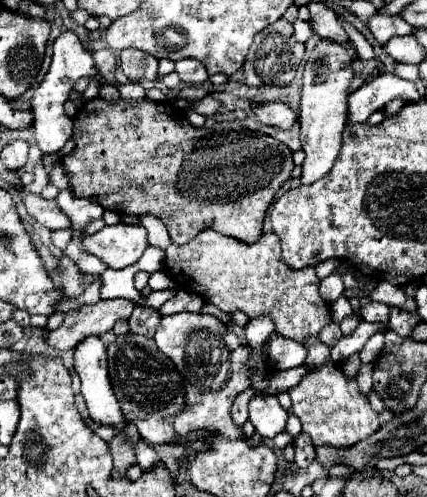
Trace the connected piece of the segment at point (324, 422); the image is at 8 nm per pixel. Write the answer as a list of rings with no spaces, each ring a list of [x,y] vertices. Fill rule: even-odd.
[[[310,335],[304,341],[308,349],[308,357],[304,361],[304,367],[308,373],[302,375],[300,383],[294,385],[288,395],[292,399],[292,409],[296,417],[302,421],[302,431],[308,433],[314,441],[314,445],[334,445],[334,447],[346,447],[354,445],[362,439],[366,439],[370,433],[378,431],[380,427],[380,413],[376,413],[370,407],[370,401],[366,395],[360,393],[356,379],[350,379],[344,375],[340,363],[334,363],[330,359],[330,347],[320,341],[318,335]]]

